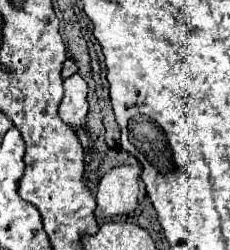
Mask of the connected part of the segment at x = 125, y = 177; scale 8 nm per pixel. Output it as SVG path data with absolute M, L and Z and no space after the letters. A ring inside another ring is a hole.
M118 166L104 174L96 192L96 218L110 220L132 214L138 208L138 178L138 166Z

